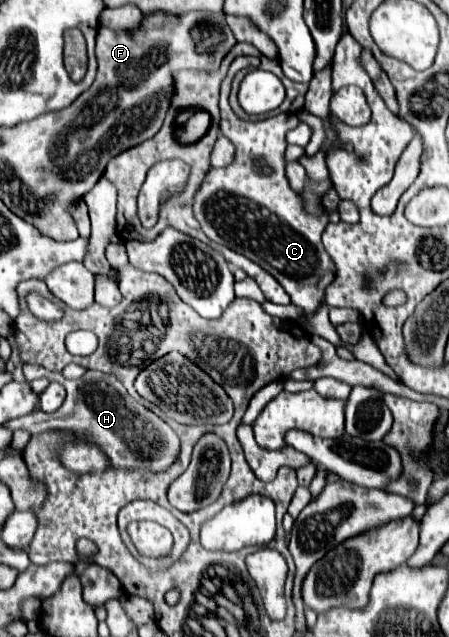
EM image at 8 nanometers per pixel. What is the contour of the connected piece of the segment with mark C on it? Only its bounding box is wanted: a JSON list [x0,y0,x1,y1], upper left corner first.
[193,55,335,315]

